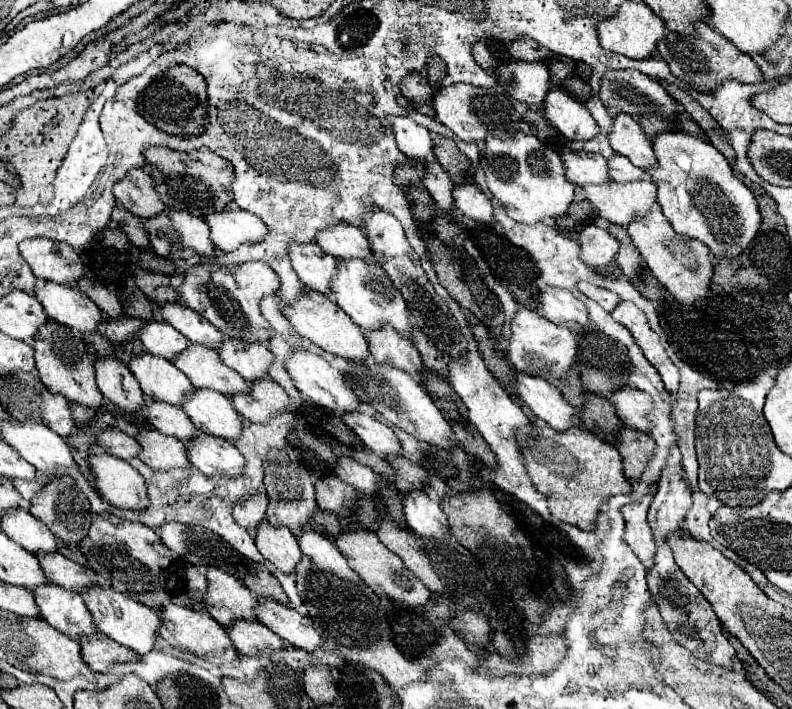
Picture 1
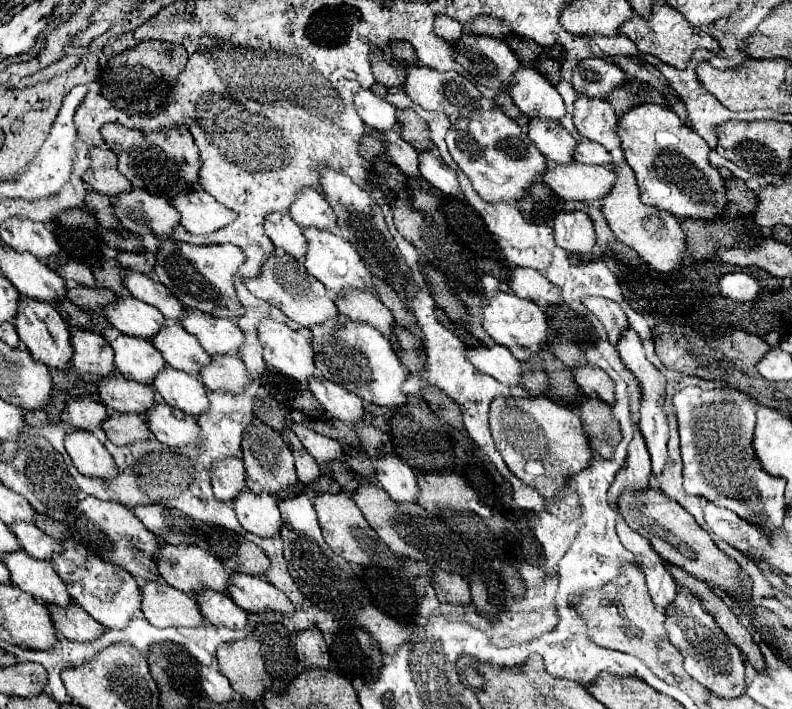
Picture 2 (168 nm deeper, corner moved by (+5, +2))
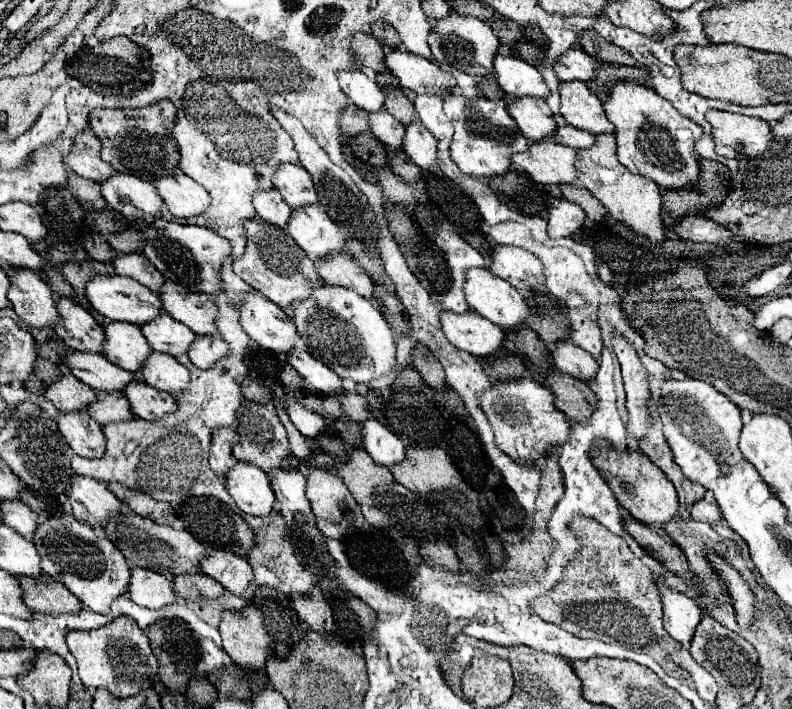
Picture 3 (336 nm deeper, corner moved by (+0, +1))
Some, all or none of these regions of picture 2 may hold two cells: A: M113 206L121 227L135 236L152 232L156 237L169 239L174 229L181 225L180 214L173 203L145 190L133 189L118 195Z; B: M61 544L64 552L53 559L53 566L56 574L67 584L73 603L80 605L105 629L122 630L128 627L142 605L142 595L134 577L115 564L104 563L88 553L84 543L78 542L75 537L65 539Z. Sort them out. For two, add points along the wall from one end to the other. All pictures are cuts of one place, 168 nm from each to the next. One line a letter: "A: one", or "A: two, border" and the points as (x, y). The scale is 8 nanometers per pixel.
A: one
B: one

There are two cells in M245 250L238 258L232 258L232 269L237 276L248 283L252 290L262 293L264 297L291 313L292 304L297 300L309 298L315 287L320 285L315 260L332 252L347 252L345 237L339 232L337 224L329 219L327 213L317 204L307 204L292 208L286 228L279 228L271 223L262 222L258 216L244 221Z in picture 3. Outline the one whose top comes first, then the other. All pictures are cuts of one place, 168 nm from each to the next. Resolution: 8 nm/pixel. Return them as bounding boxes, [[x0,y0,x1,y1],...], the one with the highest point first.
[[286,203,347,260],[232,216,320,313]]

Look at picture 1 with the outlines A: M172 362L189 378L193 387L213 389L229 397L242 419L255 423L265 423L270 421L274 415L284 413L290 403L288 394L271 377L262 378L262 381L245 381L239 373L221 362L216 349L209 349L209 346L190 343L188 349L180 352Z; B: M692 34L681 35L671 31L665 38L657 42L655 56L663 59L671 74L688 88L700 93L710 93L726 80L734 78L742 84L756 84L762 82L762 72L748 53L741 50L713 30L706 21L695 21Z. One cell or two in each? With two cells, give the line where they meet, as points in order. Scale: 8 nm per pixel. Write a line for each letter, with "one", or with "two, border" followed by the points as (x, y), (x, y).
A: two, border (248, 382), (247, 384), (250, 387), (248, 393), (229, 394), (227, 396)
B: one

